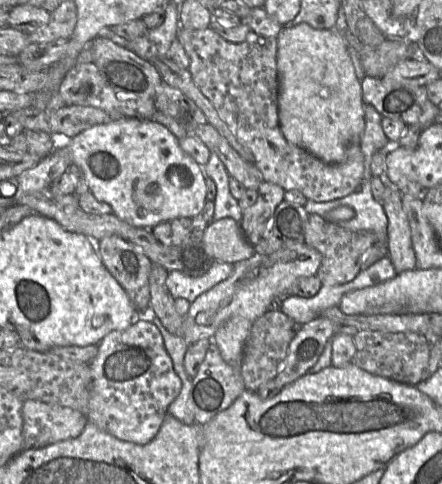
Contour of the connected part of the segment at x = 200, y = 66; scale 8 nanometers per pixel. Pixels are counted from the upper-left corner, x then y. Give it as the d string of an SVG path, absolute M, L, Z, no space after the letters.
M180 28L177 39L183 45L190 59L188 70L199 90L212 103L220 118L230 131L246 146L254 156L254 165L262 173L264 181L277 184L285 191L297 190L307 200L328 202L343 198L357 190L364 171L364 160L359 143L352 144L346 152L346 161L327 164L306 150L289 143L280 130L278 120L278 73L277 38L252 34L241 43L231 43L220 37L213 29Z

